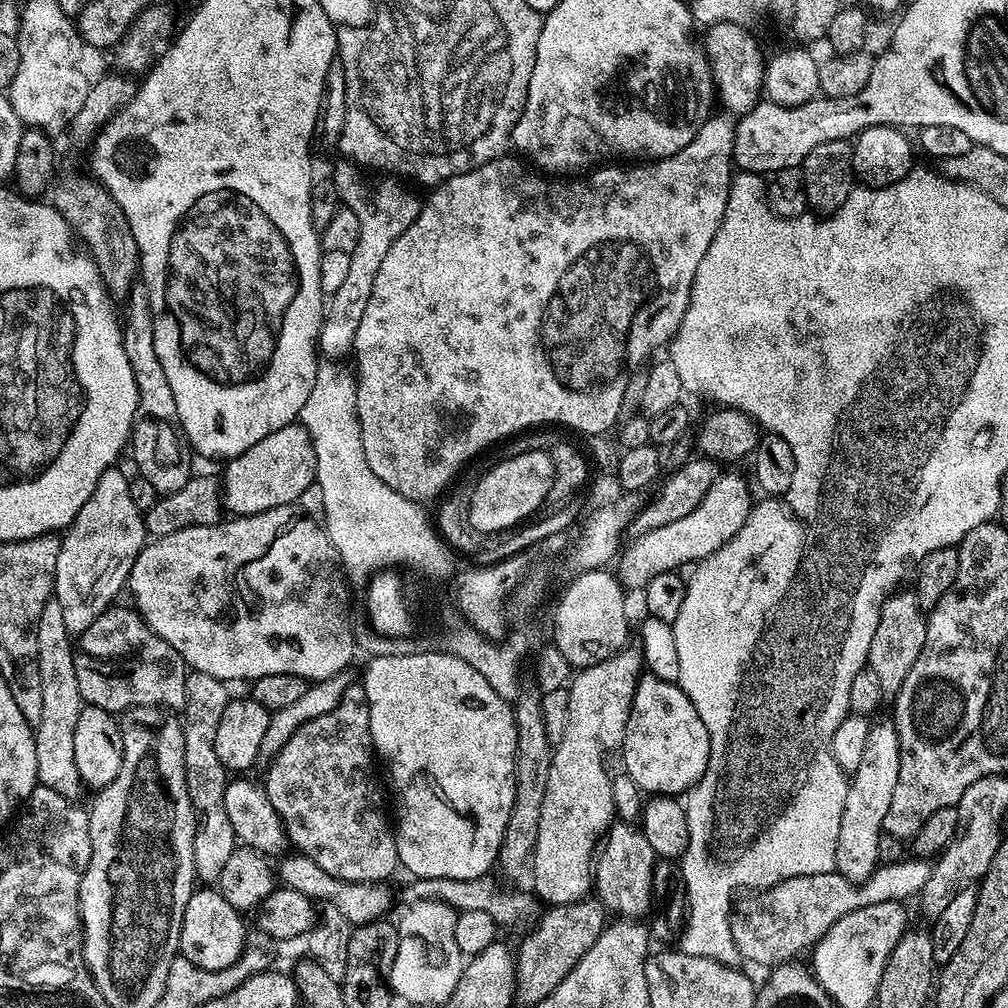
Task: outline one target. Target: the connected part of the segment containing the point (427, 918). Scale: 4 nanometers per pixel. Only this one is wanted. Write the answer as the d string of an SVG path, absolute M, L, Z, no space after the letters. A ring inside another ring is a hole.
M418 900L407 907L398 919L398 954L394 954L394 966L388 975L388 983L393 993L408 1004L447 1005L462 978L465 965L458 942L454 942L458 913L449 904L437 900Z

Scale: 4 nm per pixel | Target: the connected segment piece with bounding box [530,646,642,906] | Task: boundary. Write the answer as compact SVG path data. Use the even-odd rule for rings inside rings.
M625 646L620 652L615 652L610 658L606 658L602 662L598 662L589 668L579 669L571 677L570 683L567 685L569 692L569 710L566 714L566 722L559 740L555 741L552 749L552 761L550 762L550 778L546 778L546 798L542 798L542 818L538 818L538 838L536 845L532 851L532 858L530 861L530 873L532 872L533 880L530 885L531 891L535 893L541 901L545 900L545 905L555 906L558 904L569 904L575 900L585 899L593 891L594 888L594 853L598 848L598 841L607 833L608 829L614 823L616 811L614 810L614 798L612 797L612 776L610 772L604 769L604 763L608 760L608 752L612 752L621 747L624 743L624 731L626 730L626 722L630 714L630 706L632 705L632 698L634 690L636 689L636 682L642 675L642 657L640 655L639 647Z

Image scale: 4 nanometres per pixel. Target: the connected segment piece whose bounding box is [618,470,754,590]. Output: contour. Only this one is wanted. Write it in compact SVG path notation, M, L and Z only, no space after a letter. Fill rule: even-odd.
M724 470L717 475L714 486L710 486L710 490L706 490L706 498L702 498L702 502L698 502L698 506L694 506L694 510L690 510L690 514L686 514L686 518L678 518L678 522L670 522L670 526L658 526L658 530L643 533L637 539L640 541L629 552L624 550L619 553L620 572L618 571L618 576L625 589L642 590L650 578L657 577L658 574L675 572L683 569L683 564L692 566L705 560L710 554L719 550L723 544L730 542L730 538L734 538L734 534L738 534L738 530L742 530L746 518L752 512L754 497L752 497L751 490L748 489L747 482L738 473L732 471L736 470Z

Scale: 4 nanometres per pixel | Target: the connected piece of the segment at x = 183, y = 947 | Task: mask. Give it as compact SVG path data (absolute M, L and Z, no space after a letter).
M200 887L193 891L190 902L186 902L186 914L182 914L179 955L192 960L202 970L226 970L226 966L234 966L244 953L245 917L215 887Z

